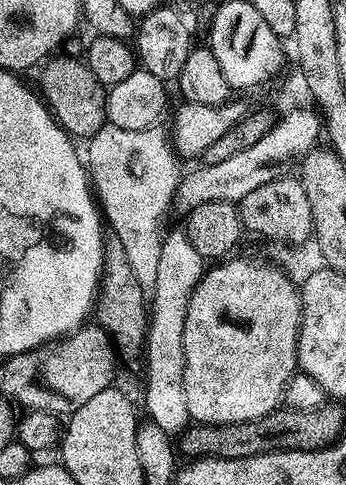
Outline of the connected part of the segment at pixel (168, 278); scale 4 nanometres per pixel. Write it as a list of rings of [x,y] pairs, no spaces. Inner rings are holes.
[[[183,227],[173,232],[172,229],[165,231],[162,255],[158,261],[158,279],[154,281],[154,290],[150,293],[150,319],[143,361],[148,362],[148,370],[144,374],[147,419],[169,434],[179,434],[190,424],[184,389],[186,350],[182,346],[182,334],[186,330],[186,310],[190,306],[190,298],[205,271],[204,256],[194,250],[194,242],[190,242],[187,231]]]

